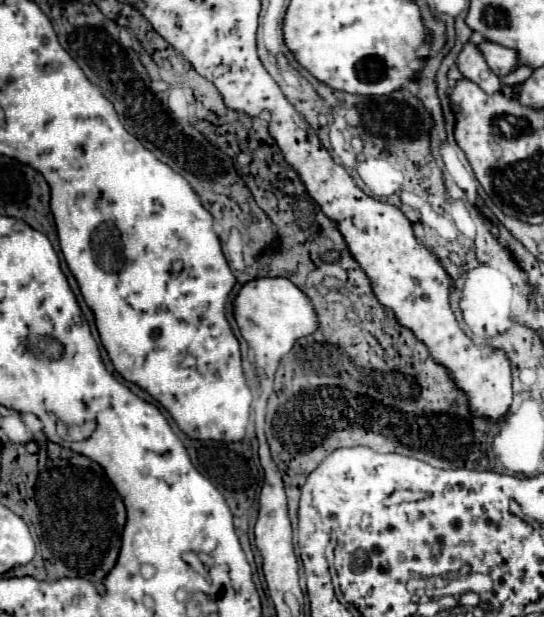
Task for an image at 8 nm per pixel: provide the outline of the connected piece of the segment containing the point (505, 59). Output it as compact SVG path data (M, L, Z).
M481 41L477 45L489 65L489 69L495 73L495 75L509 75L515 65L517 65L517 55L513 49L507 49L507 47L501 47L501 45L493 45L489 41Z

